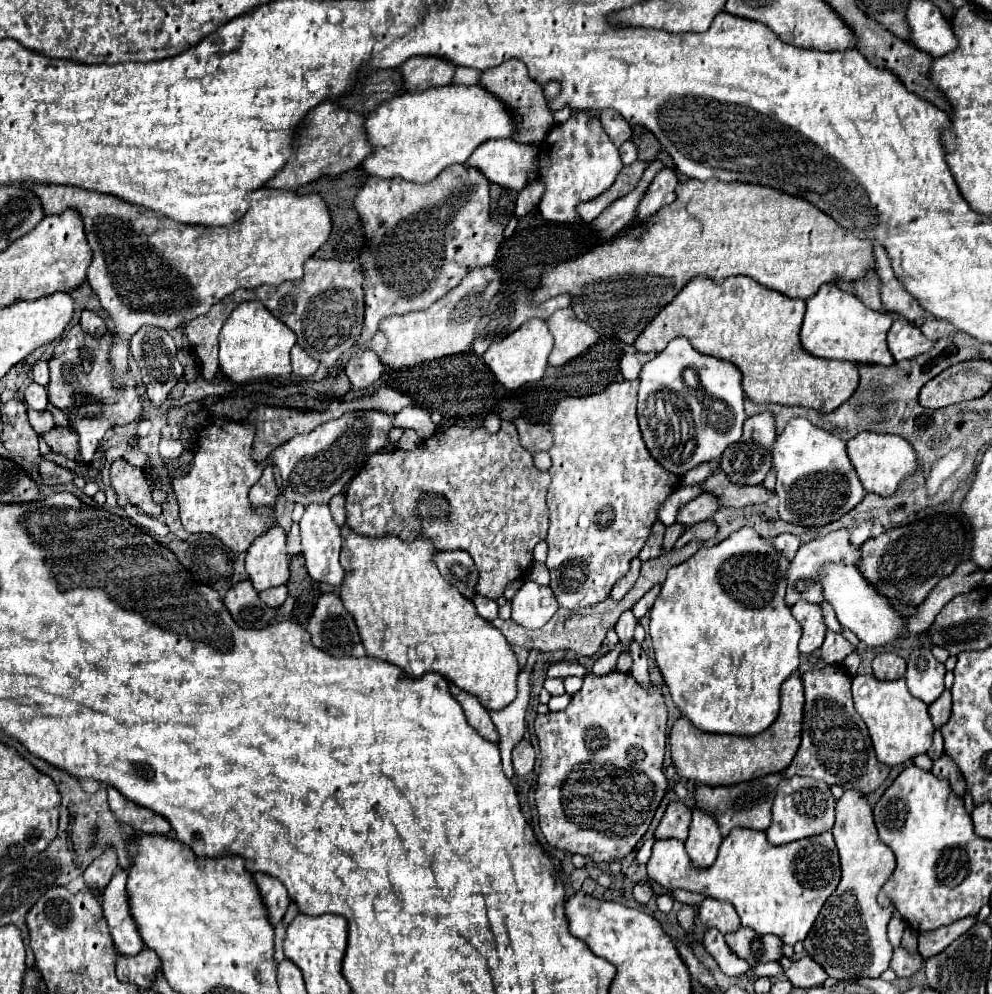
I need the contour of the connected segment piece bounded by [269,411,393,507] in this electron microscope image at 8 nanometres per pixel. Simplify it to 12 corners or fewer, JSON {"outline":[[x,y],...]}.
{"outline":[[381,411],[295,435],[269,461],[285,501],[329,503],[389,443]]}

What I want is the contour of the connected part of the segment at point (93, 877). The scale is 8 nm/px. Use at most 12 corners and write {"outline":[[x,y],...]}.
{"outline":[[107,849],[83,873],[93,891],[103,891],[117,869],[117,855]]}

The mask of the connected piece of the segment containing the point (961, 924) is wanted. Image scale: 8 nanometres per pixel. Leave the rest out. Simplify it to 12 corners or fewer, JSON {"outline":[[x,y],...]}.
{"outline":[[975,917],[919,933],[919,953],[929,959],[963,935]]}

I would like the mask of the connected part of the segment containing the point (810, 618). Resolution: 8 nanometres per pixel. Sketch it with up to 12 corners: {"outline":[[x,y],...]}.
{"outline":[[797,601],[791,611],[803,629],[799,651],[815,653],[827,631],[821,607]]}

